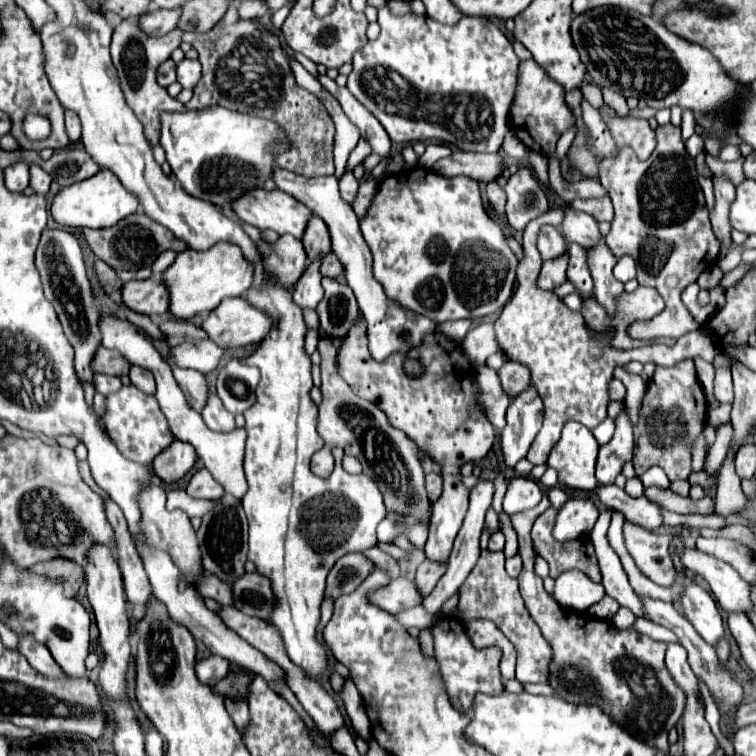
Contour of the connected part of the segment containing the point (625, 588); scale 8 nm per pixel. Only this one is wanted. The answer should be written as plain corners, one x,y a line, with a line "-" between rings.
609,511
601,513
595,527
593,527
593,531
591,531
591,541
595,545
595,553
597,553
601,575
603,575
601,585
605,587
607,595
611,595
621,607
627,607
637,617
643,617
641,615
641,601
639,601
637,593
631,589
617,553
607,543
609,521
611,521
611,513

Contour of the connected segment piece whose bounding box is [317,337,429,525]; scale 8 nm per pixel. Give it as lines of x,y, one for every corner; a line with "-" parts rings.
321,337
319,341
319,353
323,357
321,361
321,395
323,401
319,403
319,415
317,415
317,431
325,439
327,447
341,447
345,453
355,455
361,465
363,473
369,475
377,487
383,493
385,505
391,511
407,513
409,517
417,517
427,525
429,521
429,497
425,491
425,475
419,463
419,451
405,433
399,429
393,429
389,425
389,419
381,409
377,409
373,403
357,397
349,385
335,373
335,357
337,357
337,347
333,339

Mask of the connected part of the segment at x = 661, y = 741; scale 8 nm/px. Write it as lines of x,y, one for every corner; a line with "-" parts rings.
545,495
537,507
513,515
511,521
519,535
519,553
523,559
519,589
529,615
539,625
545,641
553,651
549,663
549,685
555,689
557,697
569,703
597,705
633,737
669,755
667,735
685,711
685,695
673,677
669,677
665,665
667,645
663,641
653,641
647,635
637,633
633,627
617,629
611,621
597,619
587,611
563,609
545,591
543,579
533,571
535,551
531,547
531,527
547,507
549,499

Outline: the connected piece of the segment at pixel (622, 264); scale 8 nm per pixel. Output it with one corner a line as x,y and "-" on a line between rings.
629,255
621,257
621,259
617,261
615,269
613,269
613,275
615,275
615,279
619,279
621,283
631,281
631,279
635,277
635,261
633,261

